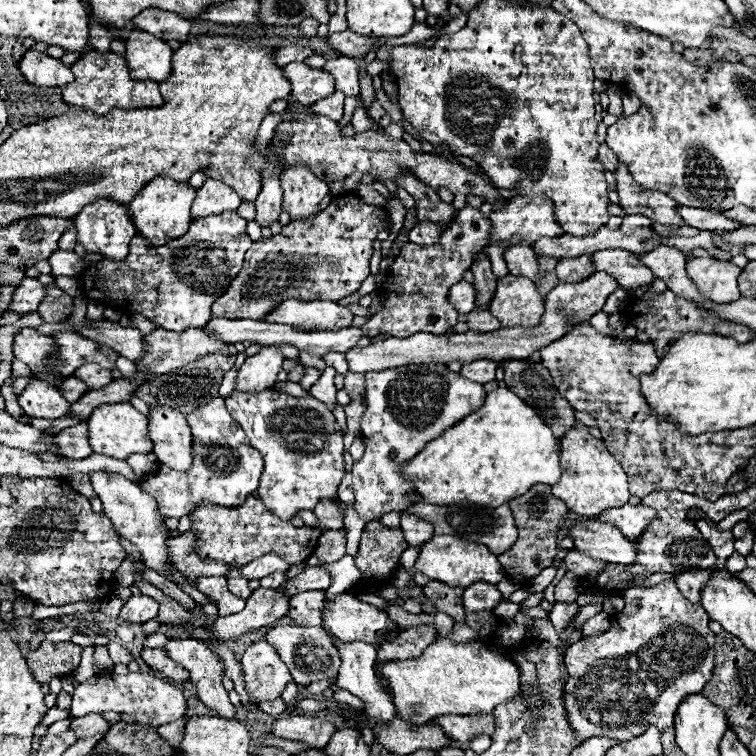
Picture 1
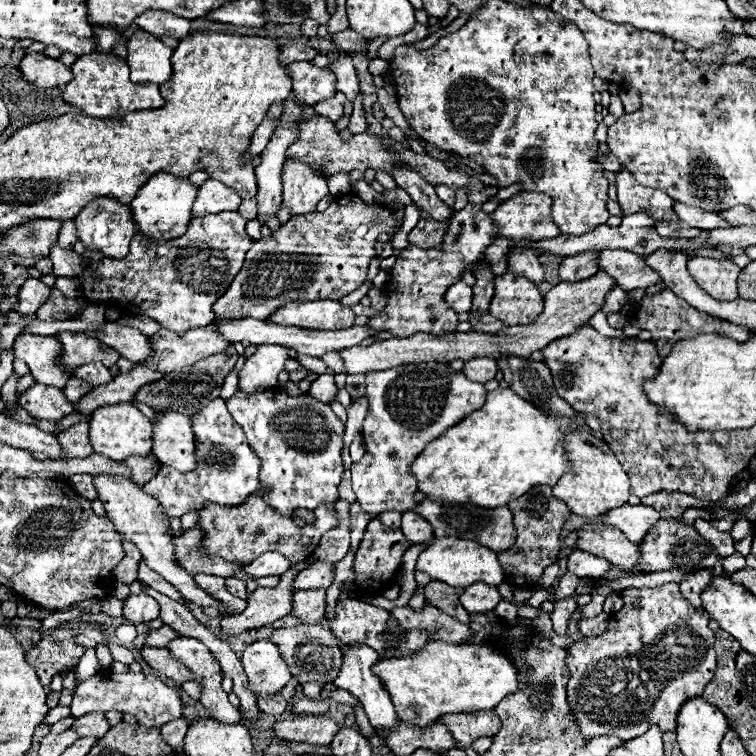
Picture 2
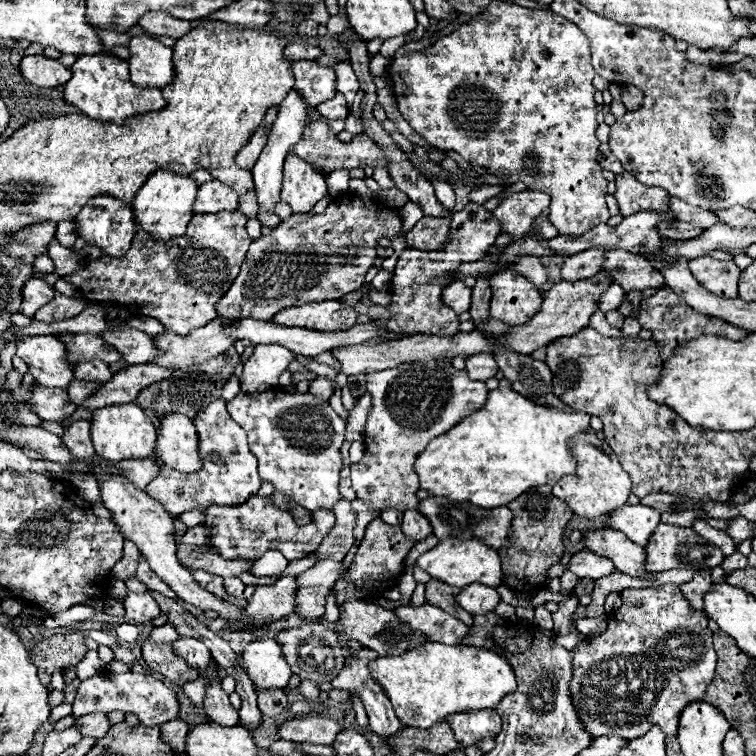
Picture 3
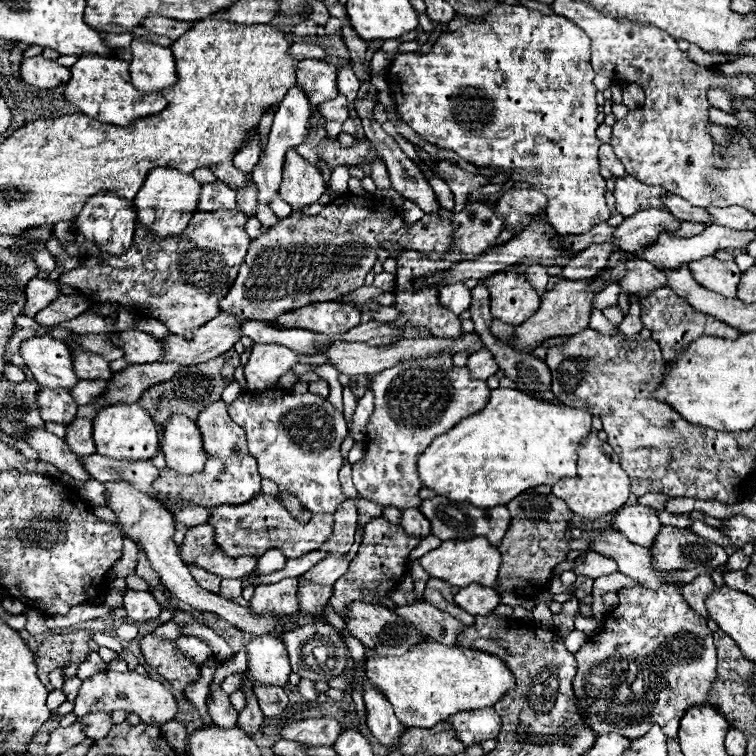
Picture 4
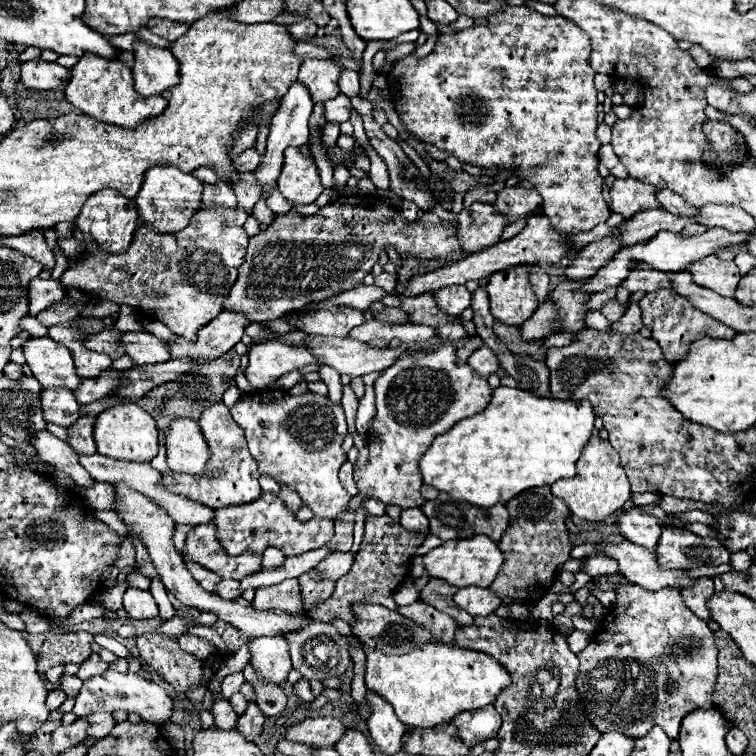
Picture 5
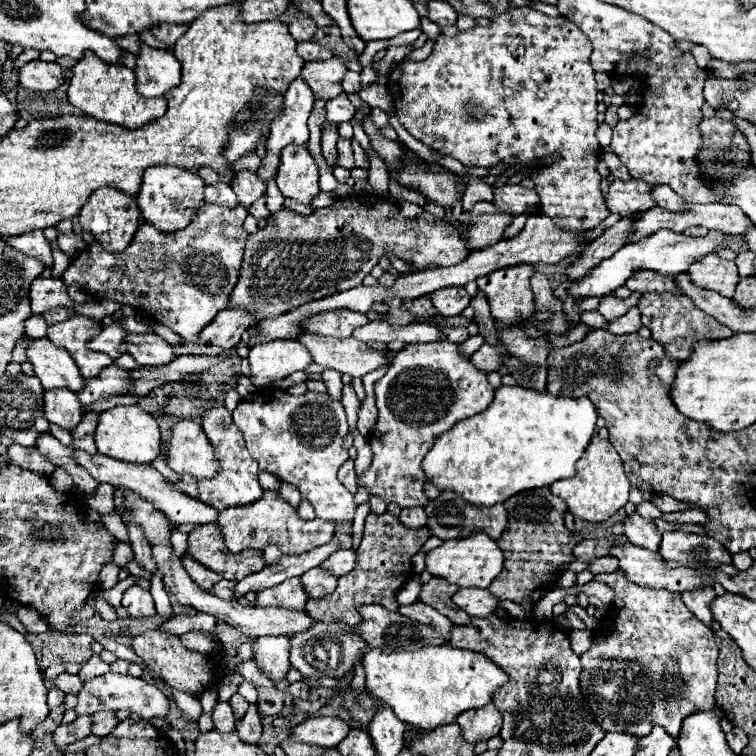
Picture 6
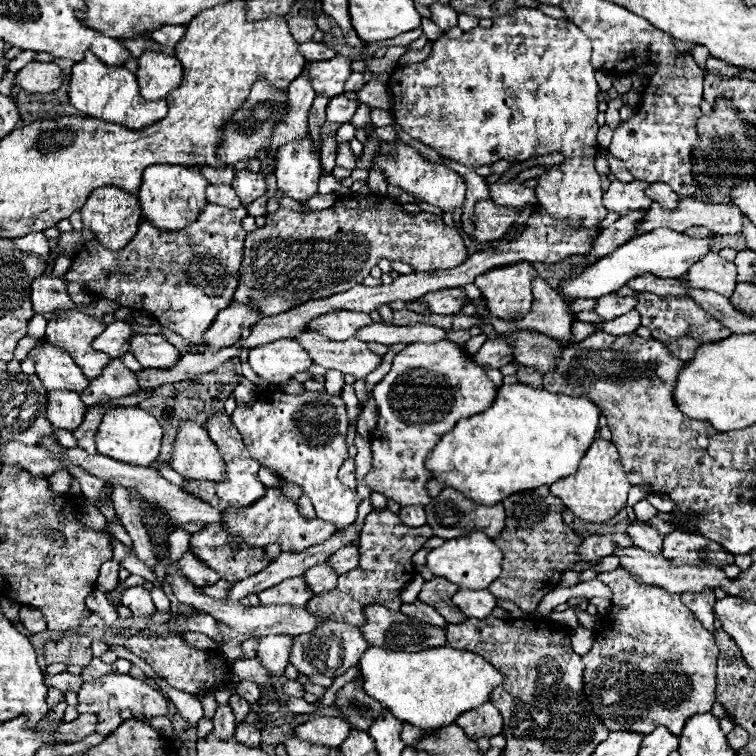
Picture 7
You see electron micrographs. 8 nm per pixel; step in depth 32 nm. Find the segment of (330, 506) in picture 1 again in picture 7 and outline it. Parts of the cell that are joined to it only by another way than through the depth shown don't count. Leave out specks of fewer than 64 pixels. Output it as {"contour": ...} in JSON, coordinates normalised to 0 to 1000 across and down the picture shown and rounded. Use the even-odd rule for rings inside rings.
{"contour":[[[354,646],[354,651],[331,672],[304,672],[296,675],[296,701],[302,704],[304,722],[312,728],[320,720],[333,725],[352,725],[354,720],[370,720],[376,730],[399,730],[402,725],[413,725],[426,720],[444,704],[442,693],[434,693],[423,685],[399,685],[392,667],[373,656],[368,646]]]}

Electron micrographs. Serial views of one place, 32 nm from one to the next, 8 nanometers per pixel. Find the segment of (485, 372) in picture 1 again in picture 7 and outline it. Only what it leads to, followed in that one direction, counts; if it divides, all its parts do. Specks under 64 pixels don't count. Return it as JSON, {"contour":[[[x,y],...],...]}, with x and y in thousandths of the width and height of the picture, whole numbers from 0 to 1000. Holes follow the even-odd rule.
{"contour":[[[656,447],[651,452],[640,452],[638,460],[624,471],[624,476],[632,484],[648,484],[648,487],[664,487],[677,476],[677,463],[675,455],[667,447]]]}

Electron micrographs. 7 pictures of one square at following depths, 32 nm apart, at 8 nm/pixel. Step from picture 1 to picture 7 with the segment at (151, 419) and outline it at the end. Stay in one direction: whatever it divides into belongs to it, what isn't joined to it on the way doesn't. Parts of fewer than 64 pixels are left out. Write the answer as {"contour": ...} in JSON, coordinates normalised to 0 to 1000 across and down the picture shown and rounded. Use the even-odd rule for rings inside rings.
{"contour":[[[241,558],[233,569],[233,579],[228,585],[228,606],[225,616],[238,627],[254,635],[294,635],[296,632],[296,611],[278,582],[275,571],[257,561]]]}

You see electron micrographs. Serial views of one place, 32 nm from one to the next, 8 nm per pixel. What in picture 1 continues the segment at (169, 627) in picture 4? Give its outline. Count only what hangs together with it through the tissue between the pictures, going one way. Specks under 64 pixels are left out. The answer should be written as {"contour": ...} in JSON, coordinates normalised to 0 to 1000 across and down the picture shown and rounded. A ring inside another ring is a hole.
{"contour":[[[204,836],[202,839],[194,841],[190,848],[190,856],[192,857],[201,857],[201,858],[208,858],[208,857],[217,857],[220,854],[220,849],[222,849],[225,844],[220,841],[217,844],[217,839],[213,836]]]}

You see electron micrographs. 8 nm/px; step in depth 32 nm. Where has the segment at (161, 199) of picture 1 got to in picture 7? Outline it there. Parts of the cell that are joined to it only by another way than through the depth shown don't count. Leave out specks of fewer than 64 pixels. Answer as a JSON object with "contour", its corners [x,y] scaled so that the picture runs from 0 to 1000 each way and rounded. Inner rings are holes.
{"contour":[[[225,217],[196,220],[190,225],[188,246],[183,251],[188,288],[206,302],[217,302],[220,307],[246,302],[262,288],[265,275],[272,272],[272,246],[275,246],[272,235],[257,222],[225,220]]]}

